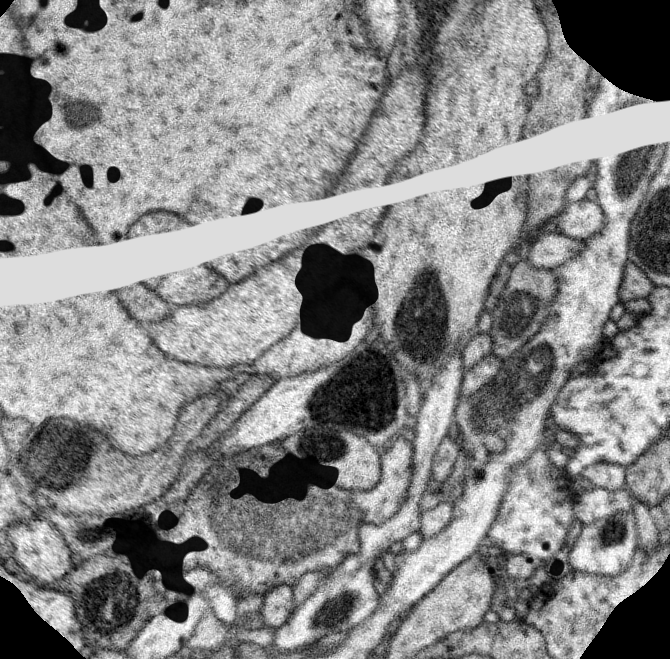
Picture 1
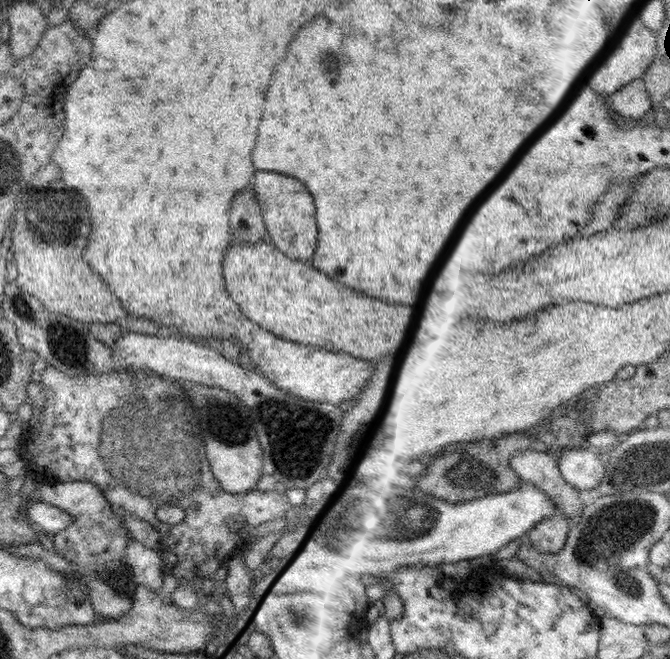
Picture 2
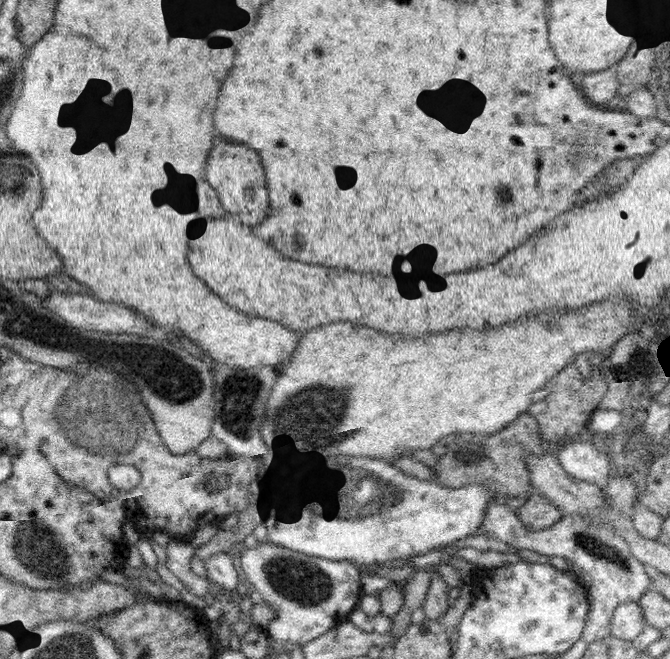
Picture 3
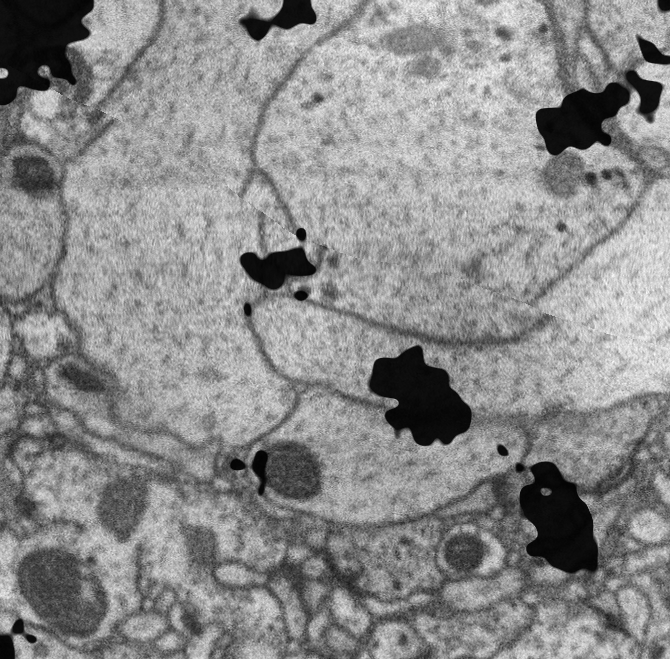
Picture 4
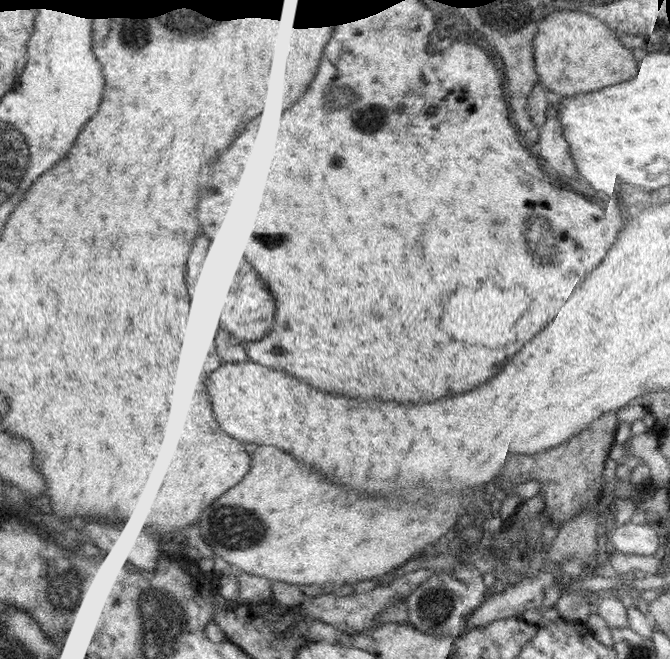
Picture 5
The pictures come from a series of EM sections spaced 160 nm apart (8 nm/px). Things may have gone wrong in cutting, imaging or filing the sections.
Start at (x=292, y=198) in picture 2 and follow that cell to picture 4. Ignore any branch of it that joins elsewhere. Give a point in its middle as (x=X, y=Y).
(x=289, y=242)

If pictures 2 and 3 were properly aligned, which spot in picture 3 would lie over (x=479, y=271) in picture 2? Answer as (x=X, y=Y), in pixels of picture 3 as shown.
(x=456, y=260)

